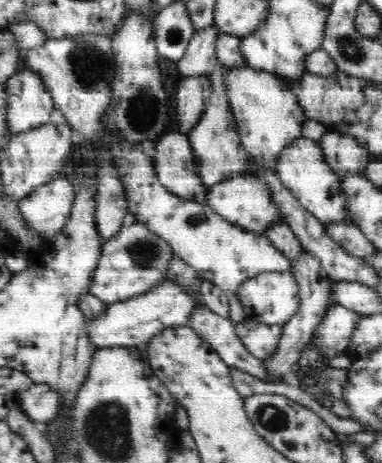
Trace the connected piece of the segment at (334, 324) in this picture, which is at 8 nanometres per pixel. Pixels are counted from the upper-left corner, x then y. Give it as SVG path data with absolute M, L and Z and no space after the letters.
M342 306L330 307L316 328L317 346L322 357L332 358L349 347L356 321L361 315Z

